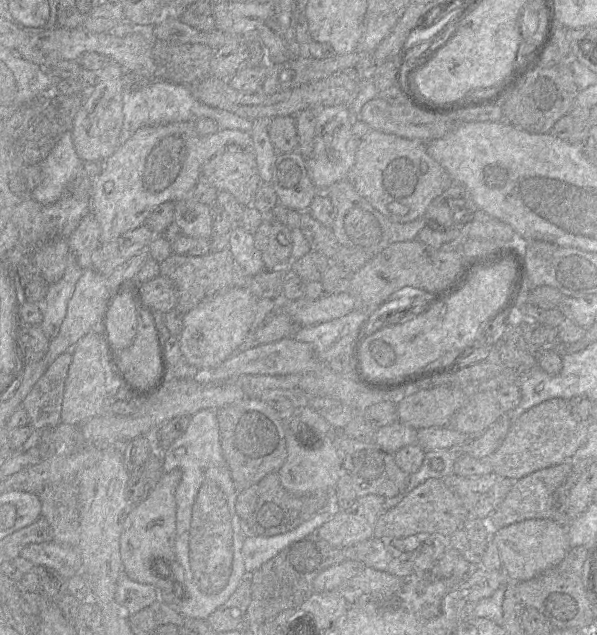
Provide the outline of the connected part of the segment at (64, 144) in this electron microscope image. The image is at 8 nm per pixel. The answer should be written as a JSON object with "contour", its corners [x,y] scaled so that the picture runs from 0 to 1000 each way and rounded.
{"contour":[[[111,206],[67,258],[70,282],[52,313],[70,321],[92,320],[109,306],[137,260],[139,254],[124,233],[121,209]]]}

